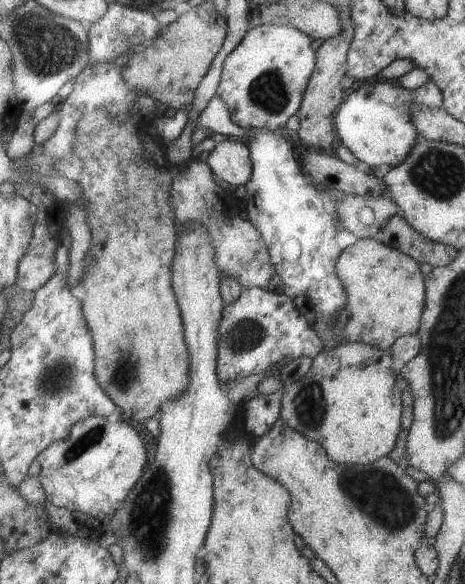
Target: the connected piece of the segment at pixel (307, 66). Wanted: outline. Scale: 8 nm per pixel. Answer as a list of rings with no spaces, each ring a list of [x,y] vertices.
[[[258,24],[247,32],[227,57],[218,87],[237,125],[276,131],[298,113],[317,64],[313,40],[307,33],[284,25]]]

